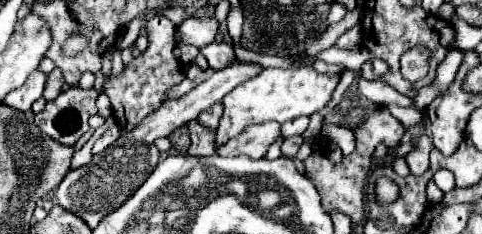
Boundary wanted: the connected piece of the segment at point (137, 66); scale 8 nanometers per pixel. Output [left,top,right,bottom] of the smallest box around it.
[104,16,184,130]

